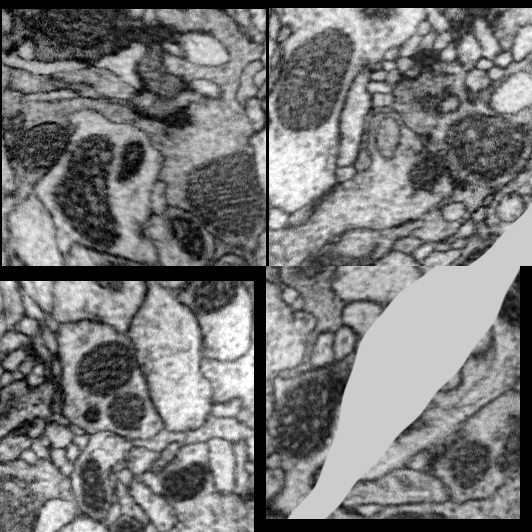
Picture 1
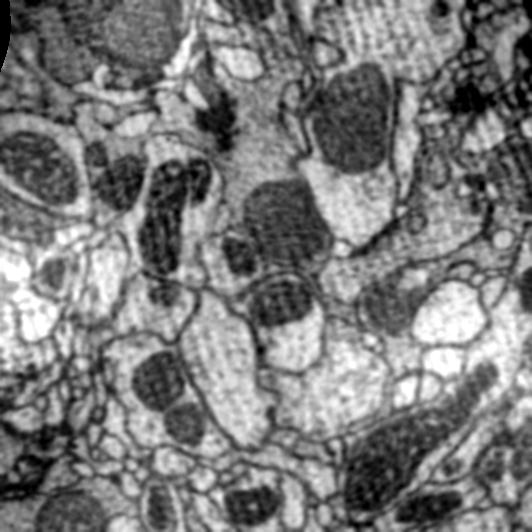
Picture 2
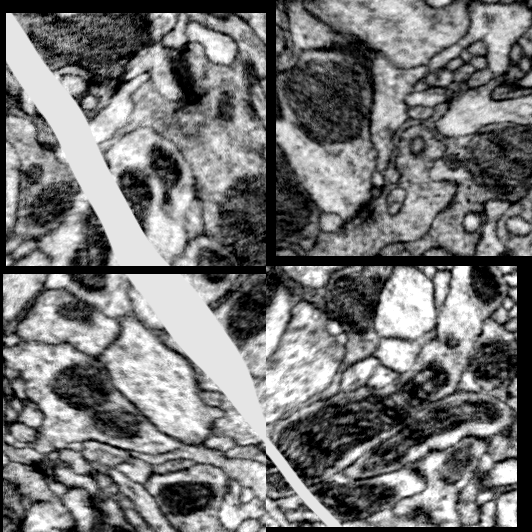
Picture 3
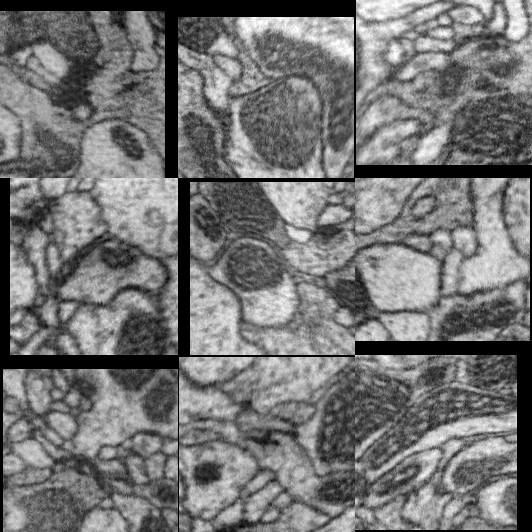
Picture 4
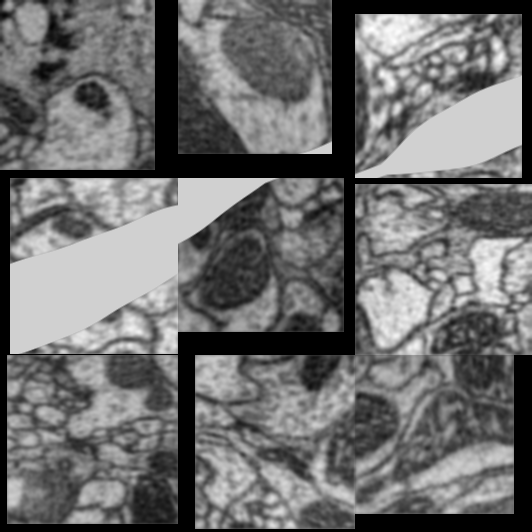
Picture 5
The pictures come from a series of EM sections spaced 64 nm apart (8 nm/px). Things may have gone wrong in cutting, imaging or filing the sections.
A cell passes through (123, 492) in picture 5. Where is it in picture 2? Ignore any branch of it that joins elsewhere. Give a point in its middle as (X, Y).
(123, 530)

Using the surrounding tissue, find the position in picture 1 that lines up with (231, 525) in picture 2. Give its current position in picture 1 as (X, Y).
(163, 500)

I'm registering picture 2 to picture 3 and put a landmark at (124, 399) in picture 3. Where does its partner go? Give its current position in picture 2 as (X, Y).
(193, 386)

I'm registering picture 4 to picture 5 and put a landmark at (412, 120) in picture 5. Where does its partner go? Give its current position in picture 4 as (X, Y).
(423, 75)

